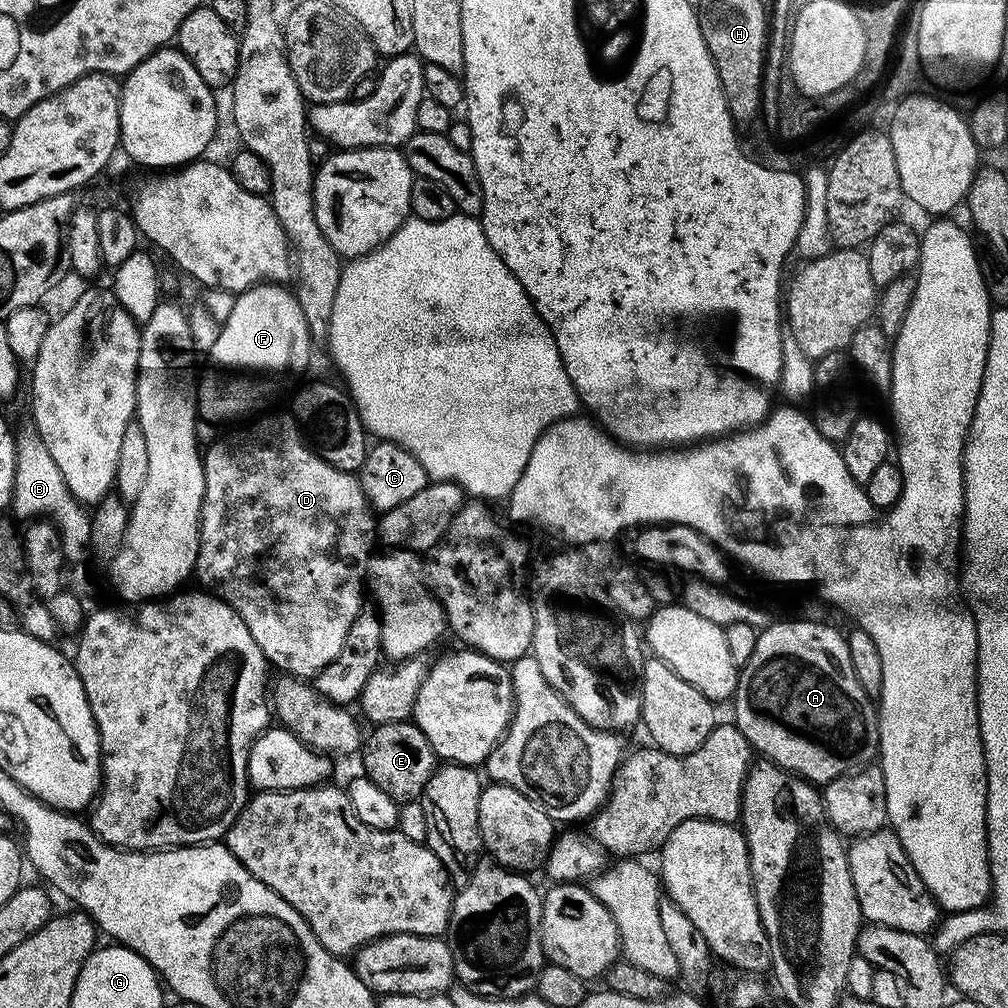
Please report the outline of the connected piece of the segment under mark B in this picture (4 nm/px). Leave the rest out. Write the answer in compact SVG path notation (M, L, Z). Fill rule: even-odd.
M33 425L15 433L16 464L15 490L12 493L12 510L18 515L29 518L47 518L60 529L63 543L78 550L89 547L92 539L92 516L87 507L69 490L62 478L61 471L54 463L54 458L46 450L45 443Z

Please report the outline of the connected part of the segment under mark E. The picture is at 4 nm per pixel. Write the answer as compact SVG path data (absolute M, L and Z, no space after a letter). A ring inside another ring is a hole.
M411 719L377 724L371 730L373 732L369 736L367 733L362 744L363 775L368 776L370 782L379 786L385 794L390 794L396 804L419 801L426 782L430 782L438 767L438 757L430 746L430 738L426 738L426 734L422 734Z

